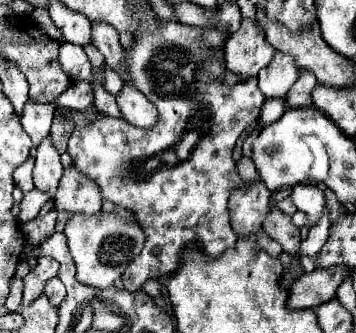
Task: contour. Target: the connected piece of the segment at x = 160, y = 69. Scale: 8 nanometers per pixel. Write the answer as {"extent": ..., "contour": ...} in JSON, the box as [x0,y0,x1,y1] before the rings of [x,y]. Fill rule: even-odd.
{"extent":[68,20,264,292],"contour":[[[160,20],[160,28],[154,34],[134,36],[134,46],[126,50],[126,72],[132,78],[134,86],[158,108],[160,118],[154,128],[136,128],[120,118],[102,116],[88,126],[76,128],[68,140],[68,154],[72,156],[74,168],[78,168],[84,176],[94,180],[102,192],[102,200],[124,206],[136,214],[138,224],[146,234],[146,244],[140,256],[136,256],[126,272],[122,274],[124,288],[136,292],[150,278],[164,278],[182,262],[182,252],[188,246],[198,246],[206,256],[218,258],[224,250],[232,248],[238,240],[238,234],[230,226],[228,200],[230,194],[238,188],[244,188],[252,182],[244,182],[236,172],[236,162],[232,158],[232,150],[236,146],[238,136],[246,130],[248,124],[258,120],[260,108],[264,104],[264,94],[260,92],[256,78],[246,82],[238,82],[234,86],[222,84],[224,62],[214,60],[212,50],[222,48],[226,42],[226,34],[210,28],[184,26],[180,22]],[[164,52],[166,58],[156,60],[156,54]],[[194,132],[198,134],[196,144],[192,146],[186,160],[180,160],[176,154],[182,138]]]}

